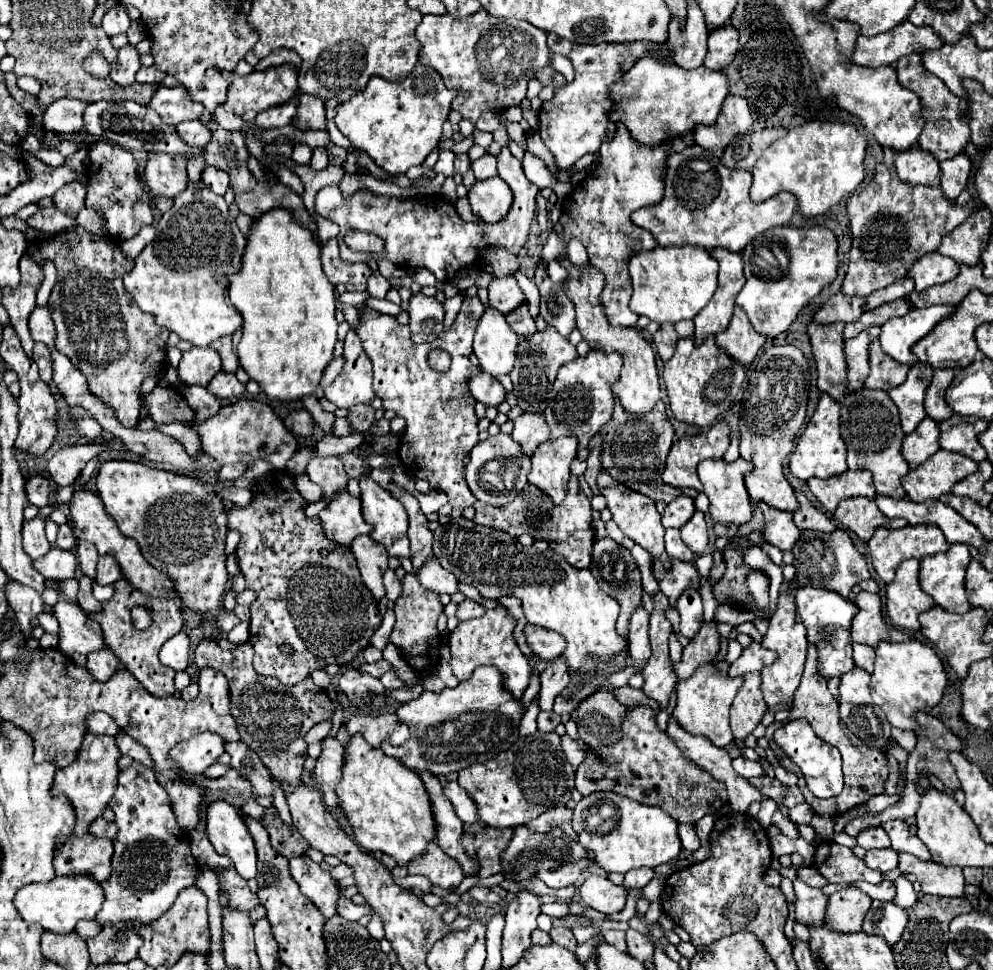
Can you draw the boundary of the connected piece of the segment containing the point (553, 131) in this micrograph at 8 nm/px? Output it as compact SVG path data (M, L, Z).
M548 34L548 48L554 54L562 54L570 58L574 66L574 82L562 88L556 88L554 98L550 102L542 102L542 110L538 113L540 136L544 146L556 156L556 164L560 170L570 170L576 160L584 154L594 154L600 150L602 142L612 140L616 126L608 120L608 102L604 102L604 94L608 94L608 86L616 82L628 68L632 68L642 56L654 52L662 54L662 58L670 56L668 44L578 44L568 42L564 38L556 38L556 34Z

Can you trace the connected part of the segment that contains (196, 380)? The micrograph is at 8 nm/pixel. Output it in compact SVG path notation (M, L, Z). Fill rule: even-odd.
M190 348L182 354L178 364L178 376L184 384L198 384L208 386L208 382L220 372L220 356L216 350L208 348Z

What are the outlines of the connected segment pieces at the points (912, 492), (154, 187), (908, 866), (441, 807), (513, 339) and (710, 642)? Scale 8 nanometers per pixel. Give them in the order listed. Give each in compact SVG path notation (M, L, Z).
M938 450L924 464L910 470L902 478L908 500L926 502L948 494L956 482L976 472L976 462L960 454Z
M148 154L144 180L154 196L166 196L174 200L188 186L184 156Z
M900 854L898 870L902 872L902 876L914 874L922 884L924 894L966 898L962 868L944 868L932 860L924 862L912 854Z
M420 774L420 778L432 800L434 818L438 824L436 844L462 866L466 876L476 874L480 870L480 862L476 862L476 858L472 858L462 846L462 834L464 834L462 822L460 822L460 818L456 818L456 814L452 814L452 806L448 806L448 798L444 798L442 784L438 782L438 778L434 774Z
M486 308L474 334L474 354L480 360L480 368L498 378L510 374L518 356L520 338L508 326L506 318L492 308Z
M716 622L702 624L700 632L682 650L682 658L680 658L678 664L672 666L672 670L676 672L676 676L680 680L690 678L696 672L698 666L710 664L716 658L718 650L720 650L720 636L718 636L718 630L716 630Z

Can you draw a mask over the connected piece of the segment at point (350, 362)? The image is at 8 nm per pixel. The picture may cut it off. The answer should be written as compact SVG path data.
M350 328L344 338L344 370L332 386L324 388L326 398L338 408L370 404L376 398L372 390L372 362L362 347L355 330Z

